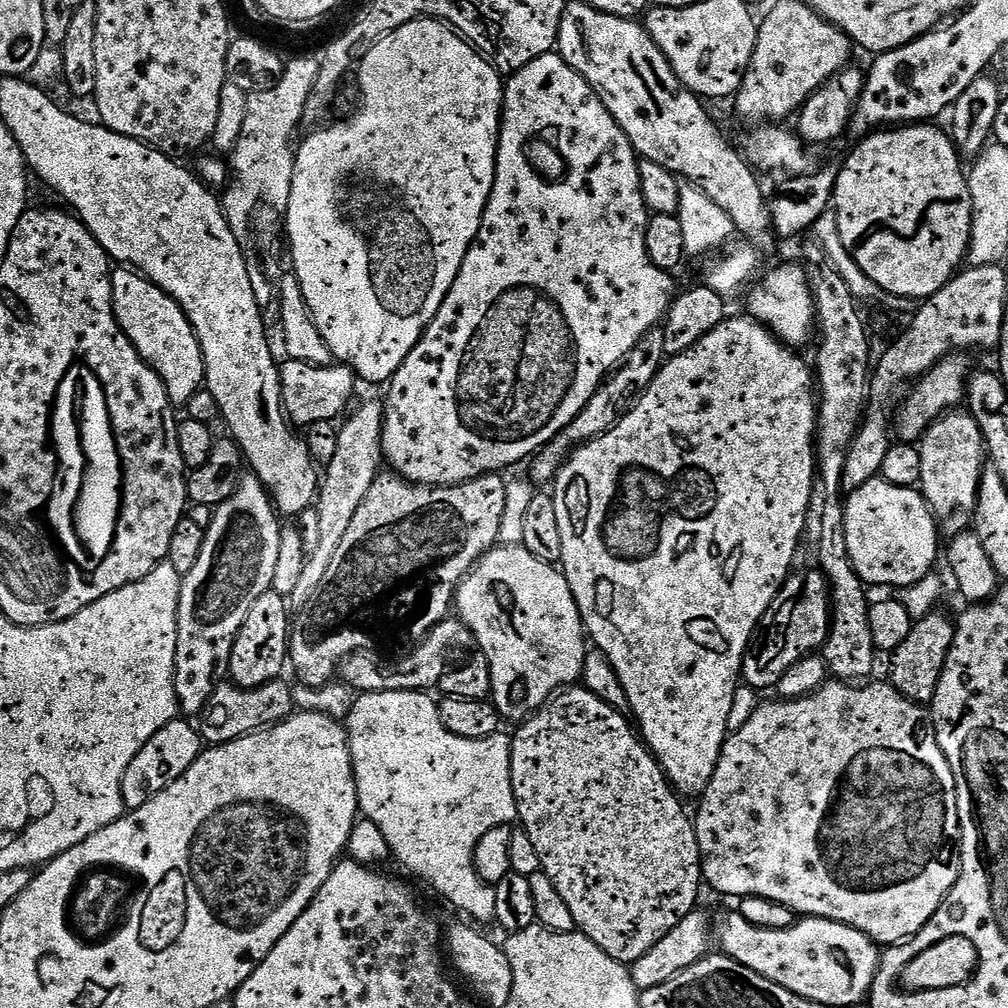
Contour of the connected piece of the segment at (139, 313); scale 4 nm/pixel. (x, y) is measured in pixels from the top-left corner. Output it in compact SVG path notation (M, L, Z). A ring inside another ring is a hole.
M120 266L112 273L112 305L121 330L130 338L130 342L136 347L141 358L162 378L169 400L176 406L187 405L188 400L196 392L201 391L205 383L204 355L200 349L200 340L192 329L192 323L179 302L173 296L168 296L159 285L139 271L128 266Z

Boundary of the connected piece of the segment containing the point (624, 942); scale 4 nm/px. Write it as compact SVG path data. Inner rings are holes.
M569 686L552 697L544 707L528 717L519 725L512 741L512 785L516 795L516 811L523 831L530 834L530 842L534 842L534 850L538 850L538 858L542 871L558 886L558 894L566 898L566 906L570 906L570 914L574 914L577 929L589 936L610 958L619 960L621 964L632 965L642 954L646 954L667 932L674 930L686 914L696 907L696 899L702 889L702 869L700 867L700 847L696 841L695 823L684 813L680 805L681 797L677 795L664 769L656 761L656 757L648 750L647 744L638 735L637 729L630 723L623 712L614 710L598 694L594 694L583 686Z

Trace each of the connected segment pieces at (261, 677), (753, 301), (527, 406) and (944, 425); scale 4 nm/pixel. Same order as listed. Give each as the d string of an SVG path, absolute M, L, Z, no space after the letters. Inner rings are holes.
M275 590L262 594L262 598L254 602L254 610L250 610L230 658L228 676L231 683L239 688L257 688L285 675L284 668L286 672L290 660L290 633L294 628L288 621L288 606L289 601Z
M799 263L780 264L765 274L764 280L757 279L751 285L752 293L748 296L747 315L759 324L763 324L768 331L786 345L800 346L808 339L813 339L816 321L816 300L808 285L807 271Z
M555 51L547 52L545 56L534 58L534 62L530 62L522 70L511 73L507 77L504 85L504 111L500 121L500 144L496 147L496 177L494 178L494 186L492 193L488 199L488 205L484 211L484 217L480 223L480 229L476 235L476 240L470 246L470 250L466 254L466 258L460 267L458 278L454 282L454 286L450 286L450 290L446 294L446 298L442 302L442 306L438 310L438 314L430 322L430 326L424 331L424 336L416 343L414 350L410 350L410 354L406 358L406 362L402 362L402 366L396 373L393 374L390 383L387 385L388 400L386 399L386 407L384 410L384 438L381 441L383 448L383 459L386 461L387 467L392 468L391 471L395 475L408 480L411 484L431 484L439 486L441 484L462 484L466 480L473 480L479 476L487 476L489 474L499 473L500 468L508 468L511 464L516 464L519 460L527 461L529 457L545 448L551 440L566 426L570 426L570 422L574 422L574 418L582 410L582 406L586 406L586 402L590 402L590 398L596 391L599 390L600 385L604 383L606 377L625 360L630 354L630 350L634 350L637 344L647 332L651 332L653 328L657 327L668 314L668 307L678 295L678 287L672 279L673 273L663 272L658 266L654 266L654 262L650 262L650 254L646 250L646 234L644 233L644 224L638 222L636 224L636 204L637 208L643 205L642 190L640 189L640 179L638 178L638 170L640 165L638 163L638 154L632 149L632 144L626 138L626 134L618 126L618 122L610 114L608 107L600 101L600 96L596 93L589 84L579 76L579 74L567 64L560 55ZM548 132L548 148L558 150L558 160L562 164L560 174L556 174L556 181L550 180L550 174L541 175L536 171L531 163L528 154L534 154L532 144L540 144L540 142L532 142L532 138L536 134L544 134Z
M953 410L940 417L924 431L918 441L922 458L919 491L939 527L955 534L973 523L980 475L986 467L986 445L980 423L964 410ZM985 460L985 461L984 461Z

